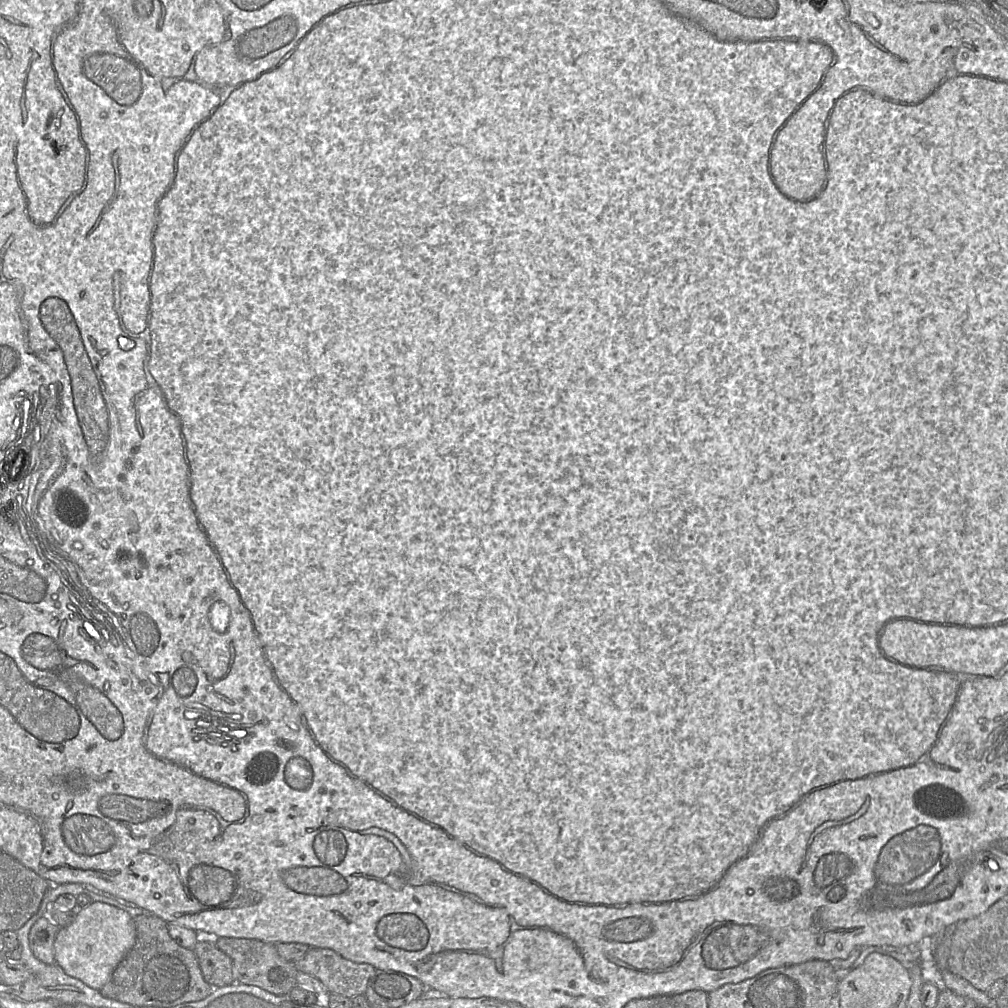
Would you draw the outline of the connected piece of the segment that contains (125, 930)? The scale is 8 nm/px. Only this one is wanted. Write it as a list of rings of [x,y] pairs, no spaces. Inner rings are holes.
[[[92,902],[77,912],[71,925],[60,928],[54,941],[55,962],[67,975],[100,990],[135,942],[134,919],[127,912],[106,903]]]

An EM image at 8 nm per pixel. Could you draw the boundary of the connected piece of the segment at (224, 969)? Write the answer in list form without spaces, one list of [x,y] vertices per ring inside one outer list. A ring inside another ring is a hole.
[[[197,942],[193,948],[203,977],[213,988],[233,984],[233,967],[231,958],[210,942]]]

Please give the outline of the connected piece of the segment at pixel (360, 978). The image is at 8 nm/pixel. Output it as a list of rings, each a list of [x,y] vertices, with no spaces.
[[[310,948],[306,955],[294,964],[298,971],[317,978],[324,985],[327,993],[336,993],[350,999],[364,995],[368,981],[375,972],[372,965],[355,963],[328,948]]]

